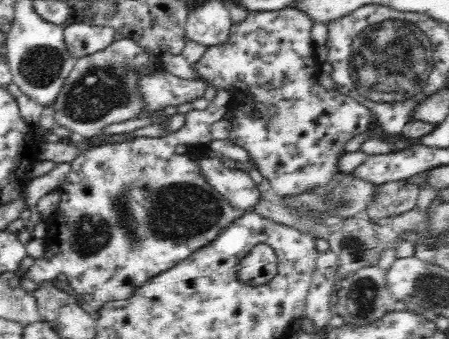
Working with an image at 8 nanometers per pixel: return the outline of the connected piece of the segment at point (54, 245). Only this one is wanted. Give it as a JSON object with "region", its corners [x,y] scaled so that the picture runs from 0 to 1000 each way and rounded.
{"region":[[[488,263],[459,322],[425,322],[414,333],[412,369],[372,404],[310,404],[276,422],[232,422],[176,457],[154,487],[154,513],[131,555],[136,596],[98,699],[100,752],[65,788],[56,823],[91,838],[145,811],[149,850],[176,876],[187,914],[214,929],[232,894],[287,882],[332,823],[383,794],[483,705],[490,681],[537,640],[543,622],[517,611],[499,578],[465,549],[448,513],[441,469],[416,454],[394,457],[390,440],[408,425],[465,425],[472,416],[468,372],[501,348],[514,298],[512,268]]]}

